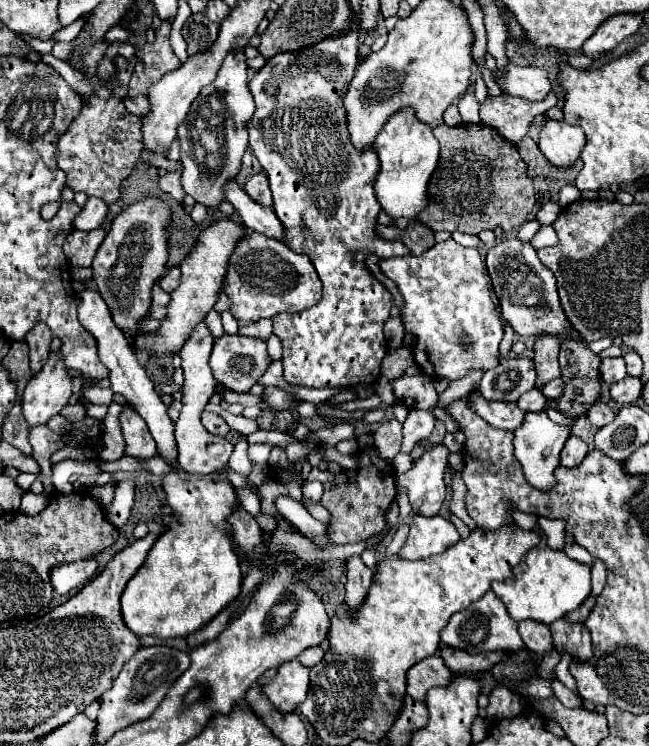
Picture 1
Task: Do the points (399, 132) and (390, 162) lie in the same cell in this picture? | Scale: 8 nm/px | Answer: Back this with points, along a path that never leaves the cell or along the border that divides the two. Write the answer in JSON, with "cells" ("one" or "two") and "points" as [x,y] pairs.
{"cells":"one","points":[[396,146]]}

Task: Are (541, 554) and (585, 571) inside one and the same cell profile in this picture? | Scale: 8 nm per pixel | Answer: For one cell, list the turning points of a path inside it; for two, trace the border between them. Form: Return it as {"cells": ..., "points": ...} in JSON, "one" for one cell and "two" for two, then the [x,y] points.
{"cells":"one","points":[[558,559]]}

